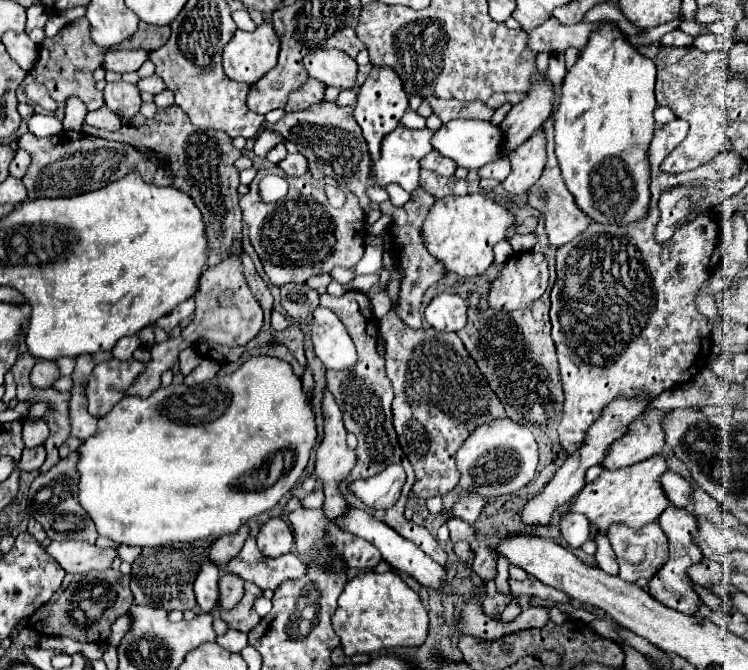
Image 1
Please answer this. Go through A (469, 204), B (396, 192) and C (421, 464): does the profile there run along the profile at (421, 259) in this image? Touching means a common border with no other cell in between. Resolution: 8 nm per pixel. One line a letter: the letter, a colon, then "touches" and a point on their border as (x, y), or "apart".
A: touches (425, 242)
B: touches (400, 205)
C: touches (403, 321)

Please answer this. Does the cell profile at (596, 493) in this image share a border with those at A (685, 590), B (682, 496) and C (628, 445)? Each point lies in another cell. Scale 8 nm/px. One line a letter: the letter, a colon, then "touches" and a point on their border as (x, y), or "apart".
A: touches (663, 511)
B: touches (662, 487)
C: touches (632, 464)

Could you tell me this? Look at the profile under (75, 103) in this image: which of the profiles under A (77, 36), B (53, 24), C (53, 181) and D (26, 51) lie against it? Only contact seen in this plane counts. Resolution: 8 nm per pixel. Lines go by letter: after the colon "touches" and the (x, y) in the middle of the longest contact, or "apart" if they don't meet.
A: touches (77, 97)
B: apart
C: touches (72, 130)
D: apart

